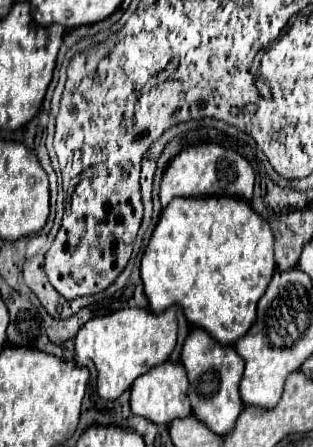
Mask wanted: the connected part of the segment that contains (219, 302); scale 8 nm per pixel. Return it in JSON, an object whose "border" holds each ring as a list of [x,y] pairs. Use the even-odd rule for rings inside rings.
{"border":[[[227,195],[173,199],[163,209],[141,259],[141,279],[149,299],[149,309],[153,313],[161,313],[169,305],[179,305],[183,307],[189,323],[201,329],[209,329],[209,333],[213,333],[221,345],[233,345],[253,325],[257,303],[275,273],[273,245],[275,235],[267,219],[253,211],[245,199]]]}

